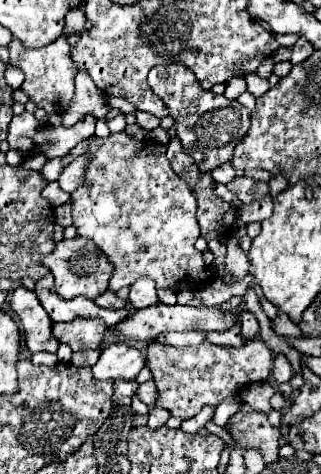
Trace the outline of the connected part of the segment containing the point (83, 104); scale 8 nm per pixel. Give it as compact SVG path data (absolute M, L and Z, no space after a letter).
M87 70L77 72L75 86L77 86L75 102L71 102L71 110L65 110L63 126L67 126L67 128L73 126L77 122L77 118L81 118L85 114L93 114L95 118L105 118L109 114L111 106L107 104L107 98L95 86L95 82L91 80Z

